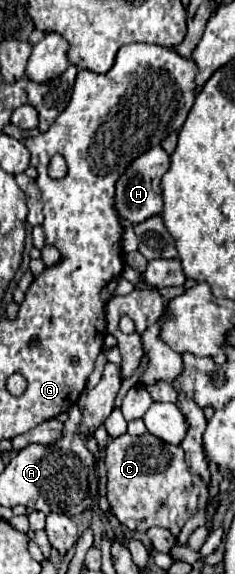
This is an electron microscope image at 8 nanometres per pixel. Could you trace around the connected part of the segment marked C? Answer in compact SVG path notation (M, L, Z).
M123 433L109 441L105 449L107 499L117 519L131 533L145 533L151 527L165 527L179 535L185 521L209 501L209 489L201 477L191 475L179 445L161 441L151 433L133 437Z

